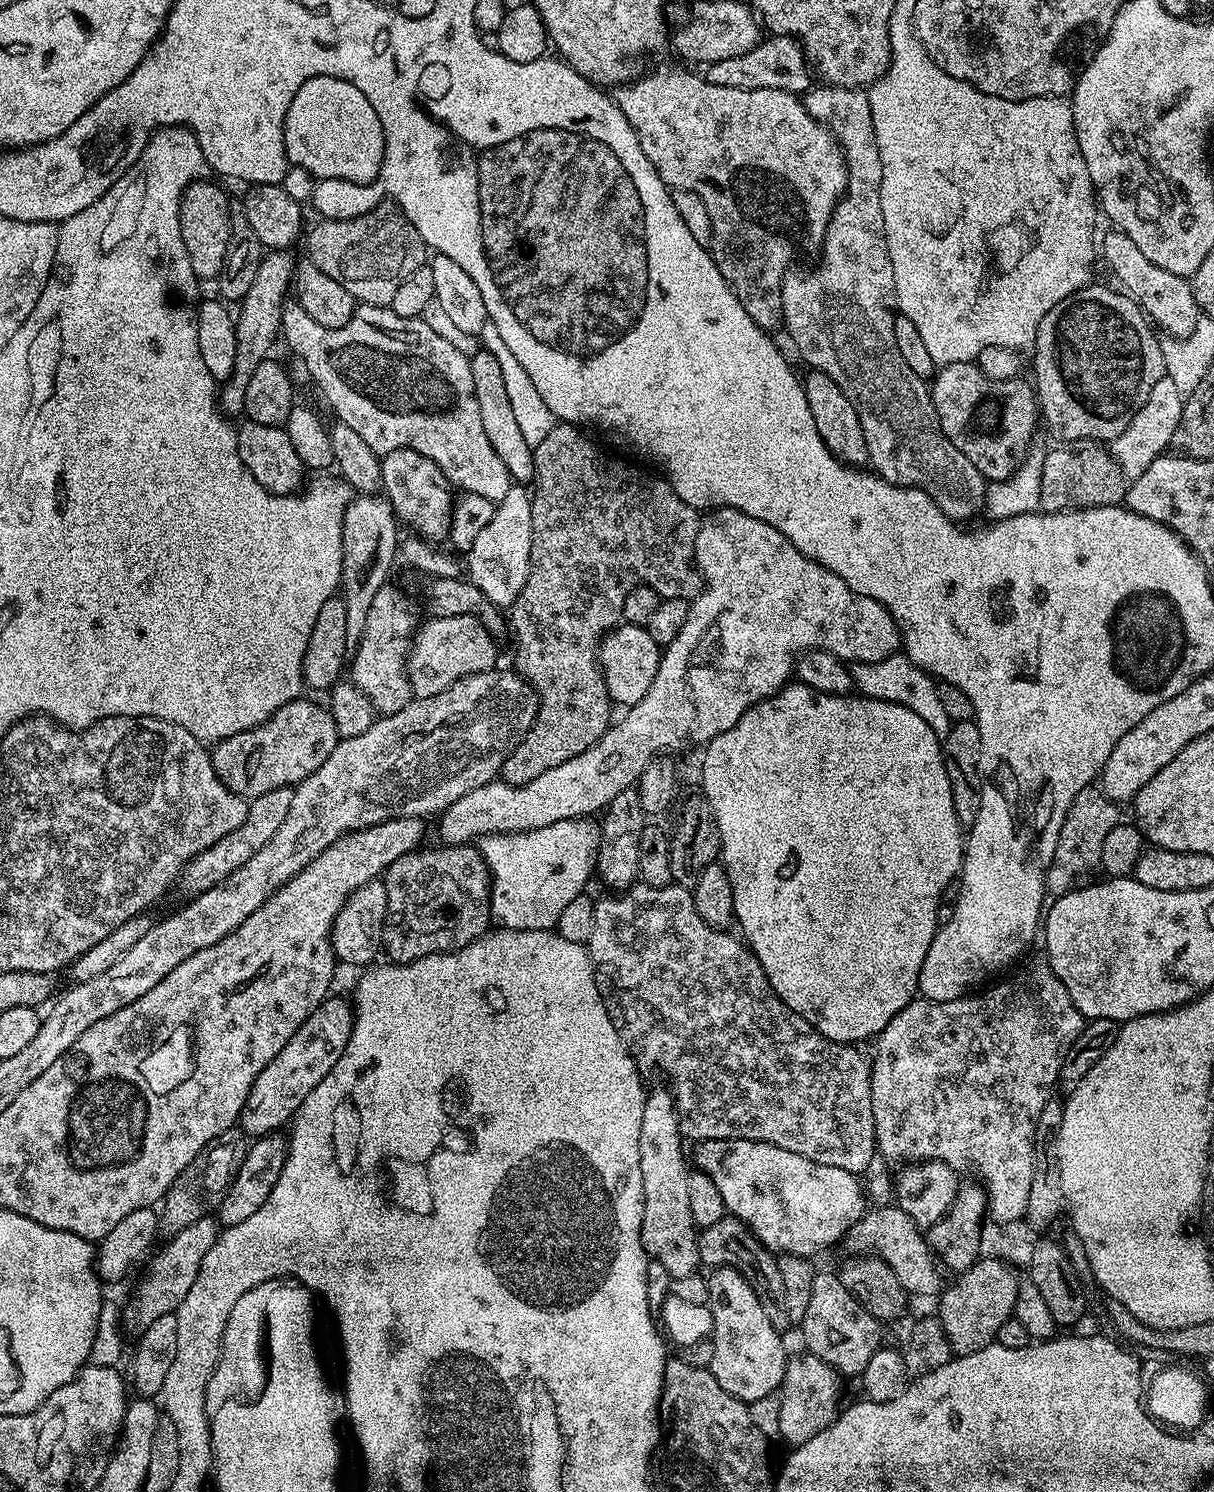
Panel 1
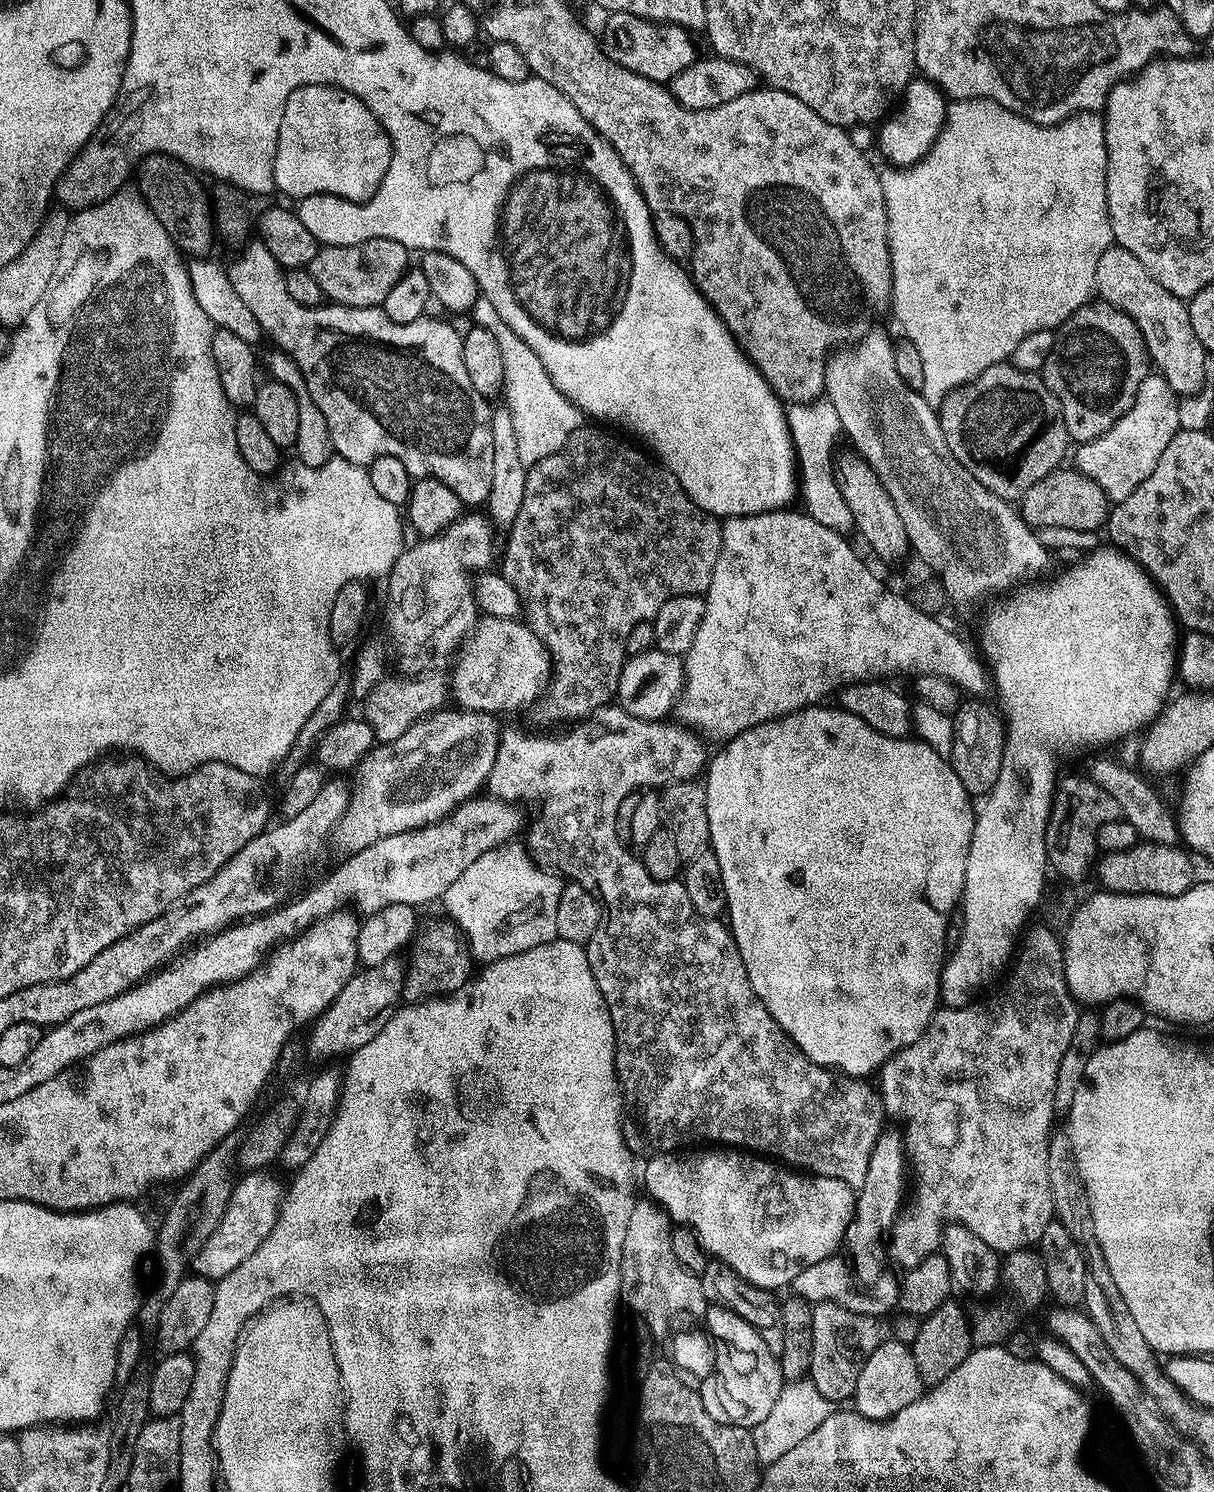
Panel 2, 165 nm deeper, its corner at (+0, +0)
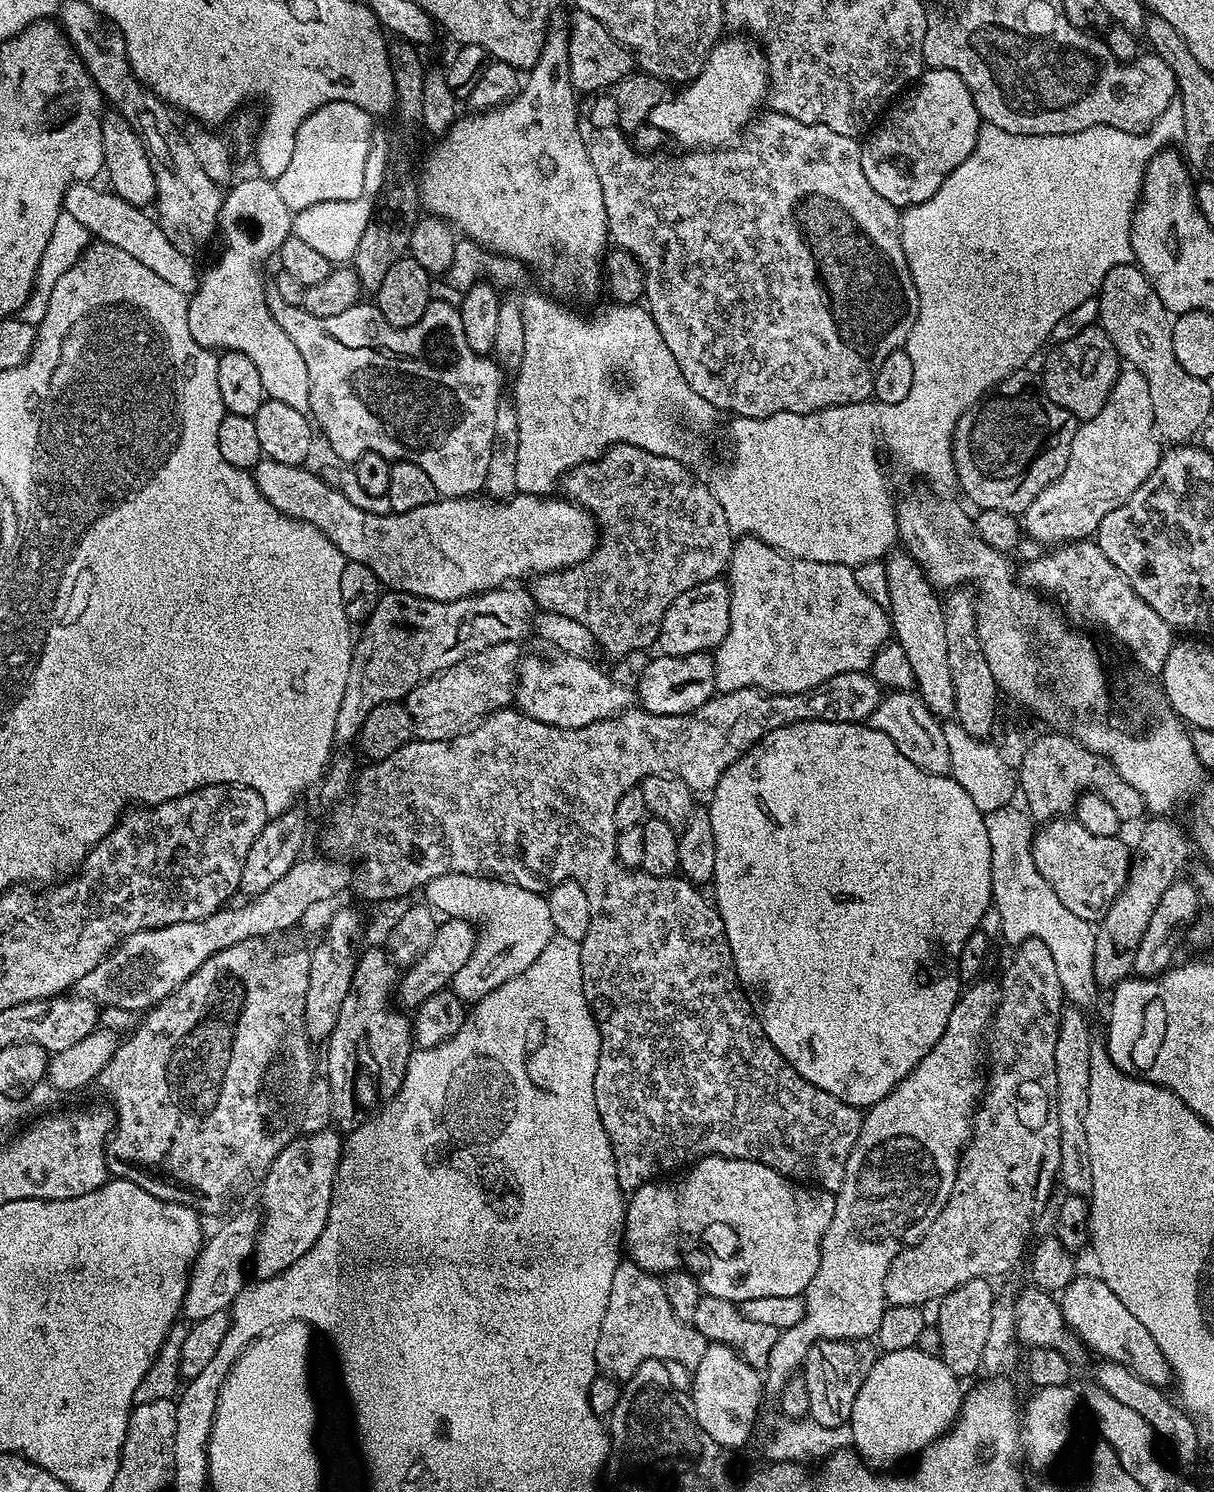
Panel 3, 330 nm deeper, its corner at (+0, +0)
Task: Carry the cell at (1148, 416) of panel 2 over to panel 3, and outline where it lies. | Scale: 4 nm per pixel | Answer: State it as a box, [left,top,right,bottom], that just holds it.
[1022,367,1161,546]

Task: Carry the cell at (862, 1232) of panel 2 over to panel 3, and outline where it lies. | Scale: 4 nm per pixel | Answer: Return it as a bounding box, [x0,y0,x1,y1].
[766,979,1000,1394]

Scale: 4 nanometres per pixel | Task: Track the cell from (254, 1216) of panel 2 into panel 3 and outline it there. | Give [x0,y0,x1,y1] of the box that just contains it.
[250,1131,342,1280]

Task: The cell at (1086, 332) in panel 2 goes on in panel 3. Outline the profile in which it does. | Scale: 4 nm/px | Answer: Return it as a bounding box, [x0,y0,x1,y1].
[1044,326,1122,421]

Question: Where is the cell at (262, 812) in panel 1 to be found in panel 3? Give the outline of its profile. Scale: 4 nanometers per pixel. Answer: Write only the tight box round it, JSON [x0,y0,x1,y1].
[334,586,534,746]

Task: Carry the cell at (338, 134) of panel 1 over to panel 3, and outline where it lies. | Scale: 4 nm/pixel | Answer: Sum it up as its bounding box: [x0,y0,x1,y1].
[274,102,372,212]

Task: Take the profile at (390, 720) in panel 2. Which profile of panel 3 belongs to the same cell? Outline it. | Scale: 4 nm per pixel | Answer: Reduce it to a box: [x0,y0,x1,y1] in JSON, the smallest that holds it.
[406,642,522,740]

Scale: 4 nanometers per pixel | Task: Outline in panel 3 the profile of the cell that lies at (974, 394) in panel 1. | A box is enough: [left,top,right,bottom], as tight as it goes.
[952,370,1078,514]

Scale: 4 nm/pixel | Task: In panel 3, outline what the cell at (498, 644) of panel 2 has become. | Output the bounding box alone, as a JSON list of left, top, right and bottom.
[514,655,633,728]

